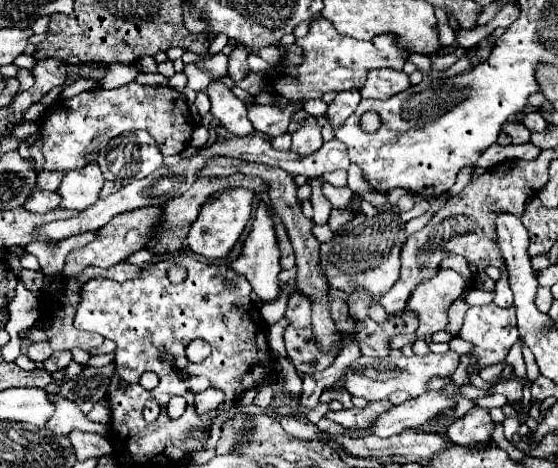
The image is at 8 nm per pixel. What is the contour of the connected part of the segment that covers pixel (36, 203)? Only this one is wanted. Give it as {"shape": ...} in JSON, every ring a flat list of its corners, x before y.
{"shape":[[34,188,32,194,28,196,28,200,24,202,24,208,30,210,30,212,38,212,38,214,44,214,44,212,50,212,54,208,60,206,60,194,58,192,48,192,48,190,40,190,40,188]]}

